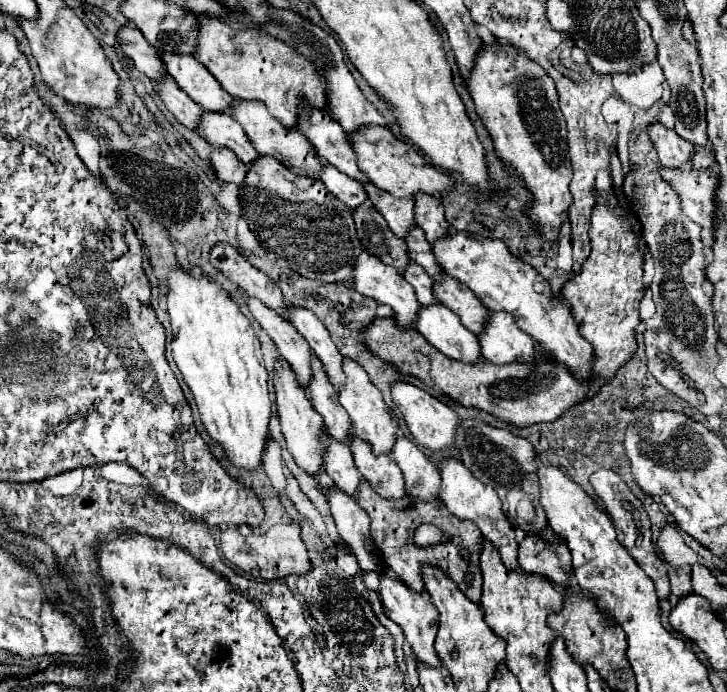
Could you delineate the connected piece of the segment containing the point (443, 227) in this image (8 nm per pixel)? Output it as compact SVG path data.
M416 194L414 196L414 214L416 214L416 224L424 230L426 238L430 244L436 240L444 238L450 230L450 224L444 218L444 206L438 196L428 196L428 194Z

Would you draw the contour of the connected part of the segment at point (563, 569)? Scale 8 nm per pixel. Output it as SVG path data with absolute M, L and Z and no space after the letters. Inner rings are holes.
M526 536L518 550L518 562L528 574L544 574L562 588L572 586L572 562L562 542L548 544L536 536Z

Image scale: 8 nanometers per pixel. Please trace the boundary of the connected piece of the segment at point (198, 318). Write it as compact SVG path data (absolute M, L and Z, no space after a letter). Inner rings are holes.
M188 268L172 270L166 302L172 330L176 330L172 358L194 394L208 434L224 448L232 464L248 470L258 468L266 450L270 398L260 342L250 320L220 284L206 274L194 276Z

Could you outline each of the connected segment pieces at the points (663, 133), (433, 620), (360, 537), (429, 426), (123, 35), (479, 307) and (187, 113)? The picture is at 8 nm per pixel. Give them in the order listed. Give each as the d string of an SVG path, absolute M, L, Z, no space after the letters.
M656 122L648 128L648 132L664 168L682 168L692 160L694 146L680 138L672 128L666 128L660 122Z
M384 574L384 576L380 576L380 600L382 600L386 616L402 628L406 642L414 650L416 658L428 666L440 666L442 662L434 650L434 640L436 640L436 632L438 632L438 614L430 602L430 596L426 592L418 594L418 592L410 590L402 580L394 580L394 576Z
M334 488L328 492L328 504L336 520L340 538L350 546L352 554L358 558L358 564L364 572L384 572L384 562L376 544L370 536L370 518L368 514L342 490Z
M396 382L392 384L392 400L398 406L398 410L402 412L406 426L414 438L416 444L432 450L432 452L442 452L454 446L454 436L456 436L456 426L458 426L458 416L452 408L448 408L446 404L442 404L440 400L432 398L430 394L426 394L424 390L406 384L406 382Z
M134 26L120 28L120 40L122 40L120 42L122 50L134 60L136 70L146 74L152 82L158 82L158 78L164 78L166 66L158 54L158 50L146 42L146 38L140 34L140 30L136 30Z
M444 274L442 282L434 284L434 292L436 292L436 298L440 300L440 304L450 308L472 334L480 336L480 330L484 330L484 322L488 322L490 312L472 294L472 290L468 290L468 286L460 284L452 276Z
M166 76L162 82L158 82L158 96L164 100L166 108L176 116L176 120L182 126L198 132L198 124L200 124L204 110L186 92L178 88L172 76Z

